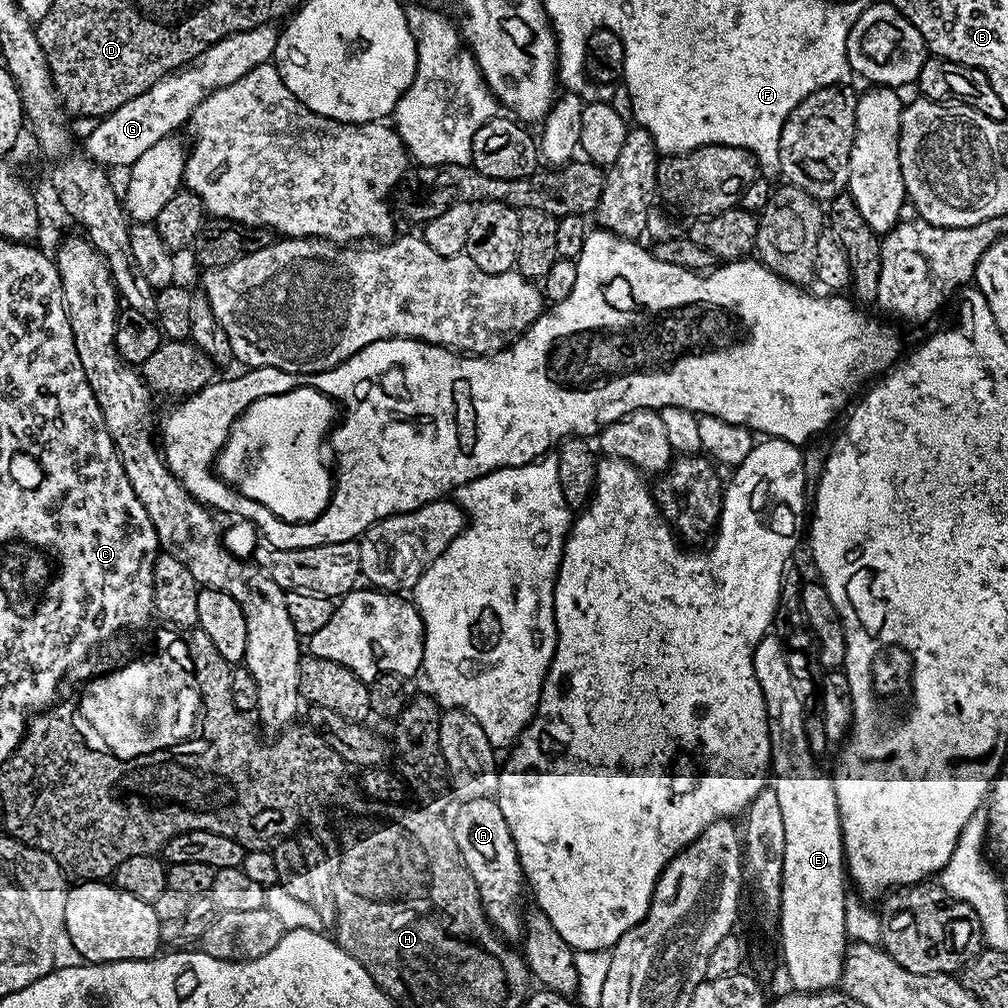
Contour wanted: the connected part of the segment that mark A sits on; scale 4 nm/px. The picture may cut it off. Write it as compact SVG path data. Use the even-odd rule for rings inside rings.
M491 796L465 800L459 806L461 808L457 810L456 817L451 817L450 820L454 842L458 842L458 851L462 853L478 886L488 923L501 937L519 941L522 936L522 912L519 907L516 909L516 903L519 902L520 895L526 892L526 881L524 871L520 869L518 850L514 846L510 826L506 826L506 818L502 818L502 810Z

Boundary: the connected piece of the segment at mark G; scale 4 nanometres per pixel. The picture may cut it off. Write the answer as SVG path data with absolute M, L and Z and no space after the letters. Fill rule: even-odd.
M266 24L246 32L235 32L222 38L214 46L210 46L193 63L173 72L170 76L163 76L158 82L154 82L154 86L150 86L150 90L138 94L138 98L130 98L130 102L118 106L118 110L114 110L97 123L100 125L84 140L83 151L88 159L95 160L97 164L107 166L109 169L127 169L138 158L142 158L142 154L146 154L146 150L150 150L154 142L169 139L175 133L172 132L175 128L180 128L183 124L185 127L191 121L197 106L214 90L222 86L230 86L230 82L238 82L238 78L250 74L250 70L269 63L276 55L277 35L277 29Z

